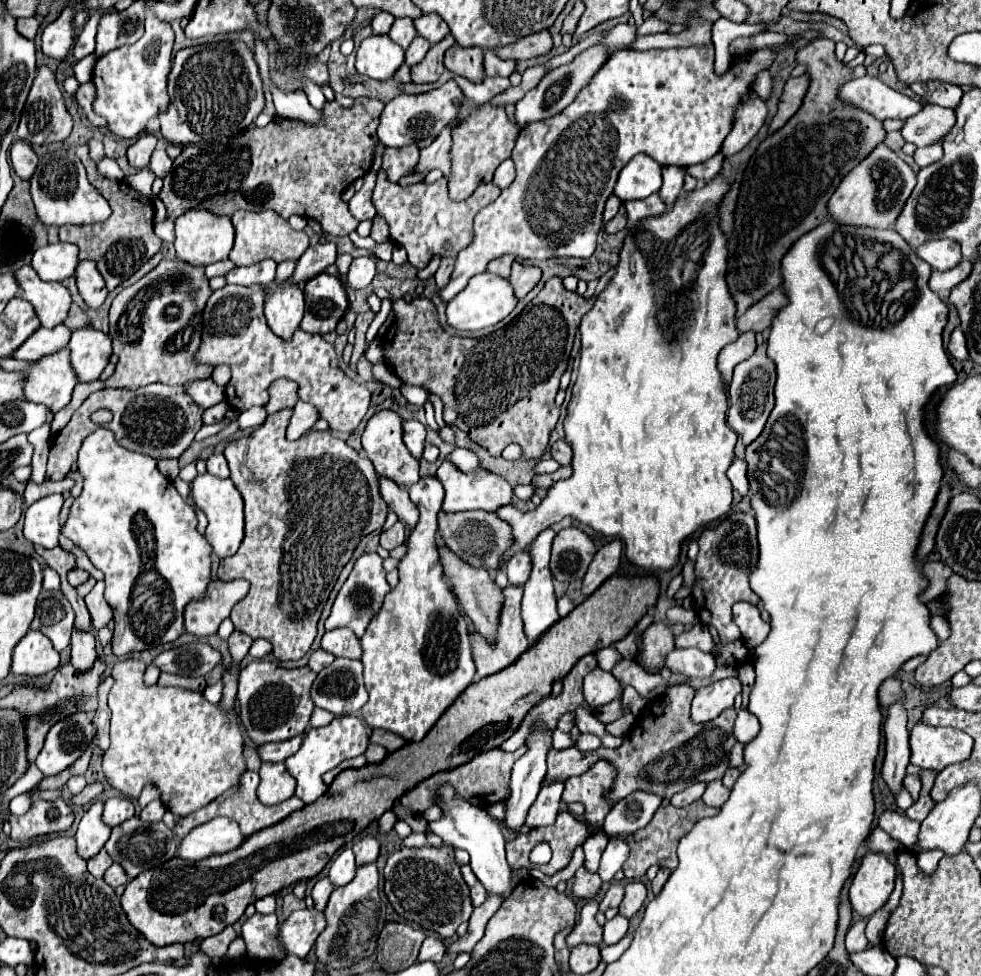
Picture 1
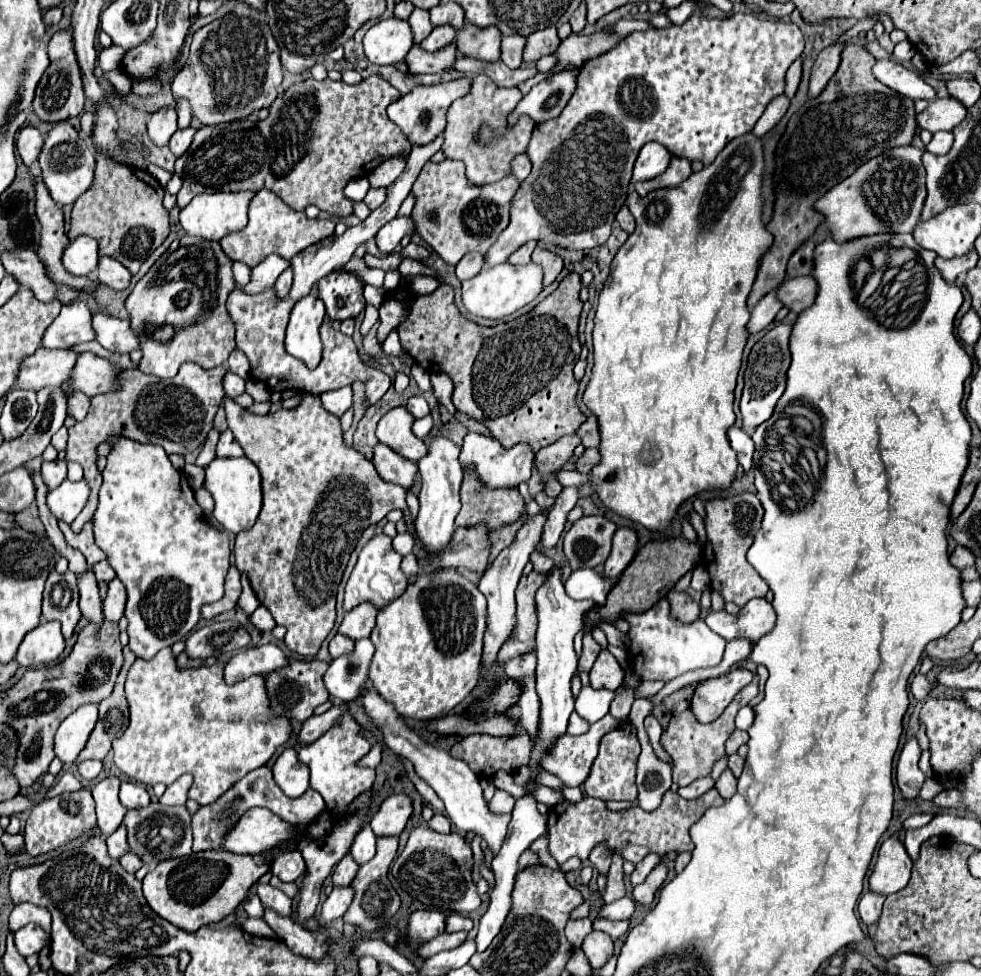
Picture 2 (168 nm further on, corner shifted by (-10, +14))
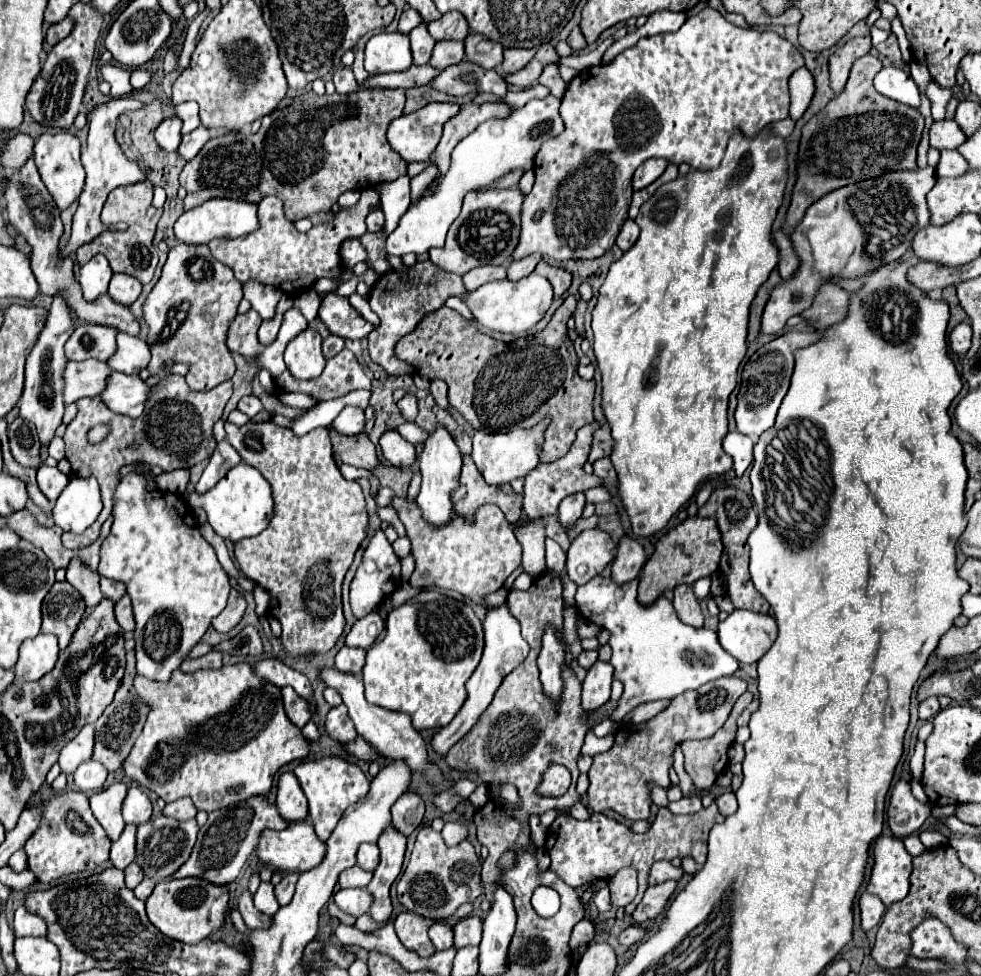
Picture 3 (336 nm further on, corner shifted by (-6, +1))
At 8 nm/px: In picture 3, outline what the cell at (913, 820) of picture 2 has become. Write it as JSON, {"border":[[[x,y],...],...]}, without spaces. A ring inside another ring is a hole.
{"border":[[[924,829],[920,833],[920,841],[924,843],[924,847],[940,847],[940,845],[948,845],[948,837],[944,837],[940,831],[934,829]]]}

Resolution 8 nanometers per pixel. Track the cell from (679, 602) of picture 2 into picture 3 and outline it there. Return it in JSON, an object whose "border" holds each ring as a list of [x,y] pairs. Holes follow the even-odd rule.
{"border":[[[678,585],[674,589],[674,609],[678,613],[678,619],[686,625],[692,625],[692,627],[702,627],[704,623],[704,615],[700,611],[700,605],[692,593],[692,587],[690,585]]]}

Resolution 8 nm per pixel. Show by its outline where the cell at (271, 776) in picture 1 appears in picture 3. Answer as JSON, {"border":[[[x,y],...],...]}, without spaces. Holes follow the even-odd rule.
{"border":[[[294,773],[280,775],[276,807],[286,821],[302,821],[308,815],[308,801]]]}

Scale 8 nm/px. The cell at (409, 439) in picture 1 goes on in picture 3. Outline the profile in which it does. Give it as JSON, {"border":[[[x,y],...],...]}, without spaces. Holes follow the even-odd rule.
{"border":[[[406,393],[406,395],[398,401],[398,409],[400,409],[400,413],[402,413],[402,417],[404,417],[406,421],[414,421],[416,415],[418,415],[416,397],[410,395],[410,393]]]}

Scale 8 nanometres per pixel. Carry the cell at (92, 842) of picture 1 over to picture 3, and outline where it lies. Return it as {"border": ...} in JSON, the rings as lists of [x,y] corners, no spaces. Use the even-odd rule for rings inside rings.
{"border":[[[112,783],[110,787],[94,793],[90,797],[90,807],[98,823],[104,827],[110,841],[116,841],[124,831],[122,821],[122,801],[126,797],[126,783]]]}

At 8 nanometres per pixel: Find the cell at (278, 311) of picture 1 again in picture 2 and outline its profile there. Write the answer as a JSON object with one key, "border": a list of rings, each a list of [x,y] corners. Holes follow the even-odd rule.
{"border":[[[314,296],[302,298],[290,316],[286,328],[286,352],[314,370],[322,360],[320,326],[324,322],[324,302]]]}

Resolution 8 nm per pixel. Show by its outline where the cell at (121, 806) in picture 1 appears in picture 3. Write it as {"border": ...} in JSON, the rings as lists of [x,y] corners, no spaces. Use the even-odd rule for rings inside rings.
{"border":[[[132,785],[126,793],[126,799],[124,799],[124,805],[122,805],[122,815],[124,815],[124,821],[126,823],[146,823],[150,821],[150,815],[152,815],[152,805],[150,805],[150,799],[148,795]]]}

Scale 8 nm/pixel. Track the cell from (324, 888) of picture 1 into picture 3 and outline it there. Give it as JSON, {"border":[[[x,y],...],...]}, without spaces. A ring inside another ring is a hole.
{"border":[[[354,865],[354,867],[350,867],[350,869],[344,869],[342,873],[340,873],[340,877],[338,877],[338,885],[342,887],[342,889],[346,889],[346,887],[366,887],[368,883],[370,883],[370,879],[372,879],[372,873],[370,871],[364,871],[364,869],[360,869],[358,865]]]}

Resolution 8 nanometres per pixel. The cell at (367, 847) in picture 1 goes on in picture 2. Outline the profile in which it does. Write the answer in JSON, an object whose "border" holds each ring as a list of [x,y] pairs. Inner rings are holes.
{"border":[[[392,794],[382,802],[380,810],[370,820],[370,826],[376,836],[398,836],[404,830],[412,810],[414,808],[410,796]]]}

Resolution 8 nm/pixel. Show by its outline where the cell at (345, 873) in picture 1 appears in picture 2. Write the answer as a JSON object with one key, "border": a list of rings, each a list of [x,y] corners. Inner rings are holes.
{"border":[[[364,826],[358,832],[350,854],[354,856],[354,860],[358,864],[366,864],[366,862],[370,862],[374,858],[374,854],[376,854],[376,834],[372,832],[370,826]]]}

